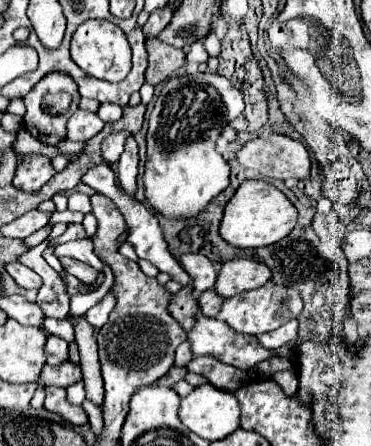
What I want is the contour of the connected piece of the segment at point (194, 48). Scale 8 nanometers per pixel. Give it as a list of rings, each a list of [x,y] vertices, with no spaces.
[[[197,40],[187,47],[187,61],[195,63],[206,63],[209,55],[204,49],[202,40]]]

